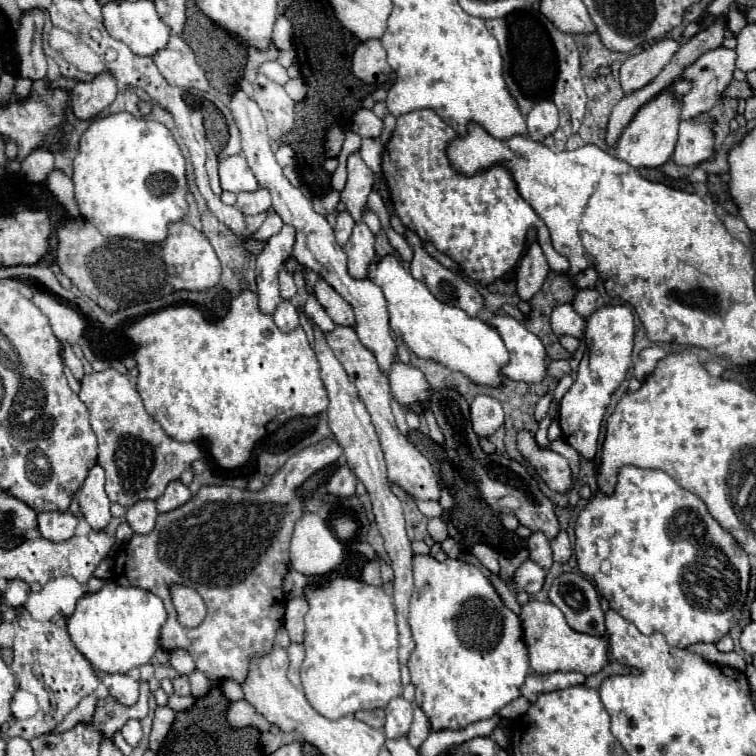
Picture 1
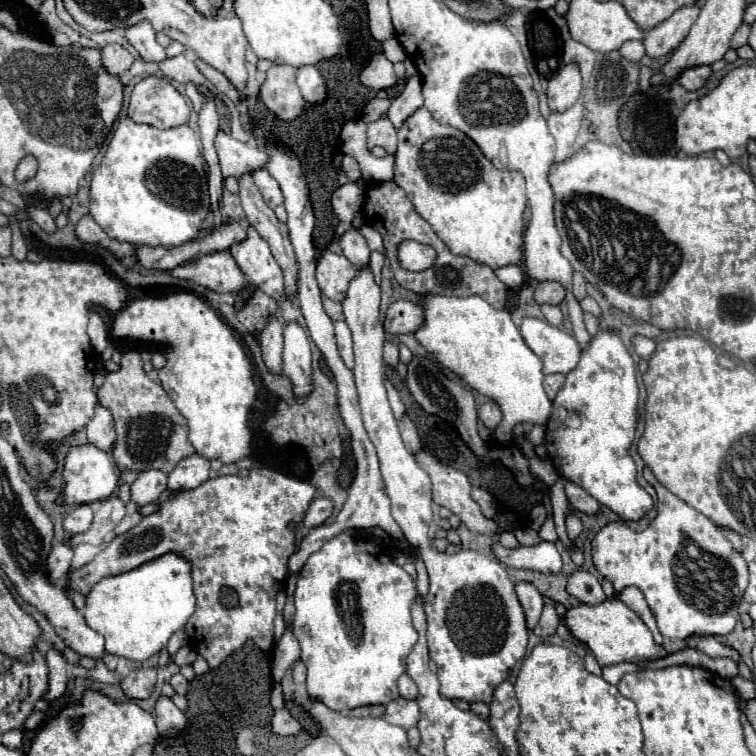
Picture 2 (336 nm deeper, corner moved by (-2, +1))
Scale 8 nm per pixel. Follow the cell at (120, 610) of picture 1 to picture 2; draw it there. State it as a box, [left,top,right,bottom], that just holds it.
[85,553,195,661]

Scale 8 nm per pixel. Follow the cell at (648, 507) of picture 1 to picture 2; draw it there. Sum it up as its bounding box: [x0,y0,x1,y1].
[593,469,749,641]

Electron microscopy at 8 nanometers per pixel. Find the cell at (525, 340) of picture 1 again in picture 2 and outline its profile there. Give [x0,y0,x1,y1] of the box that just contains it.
[521,319,581,373]

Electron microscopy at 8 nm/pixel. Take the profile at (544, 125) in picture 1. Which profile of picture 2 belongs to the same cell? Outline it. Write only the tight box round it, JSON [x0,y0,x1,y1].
[547,63,581,111]

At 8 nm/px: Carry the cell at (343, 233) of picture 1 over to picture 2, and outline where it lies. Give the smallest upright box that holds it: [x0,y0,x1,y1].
[339,227,369,269]

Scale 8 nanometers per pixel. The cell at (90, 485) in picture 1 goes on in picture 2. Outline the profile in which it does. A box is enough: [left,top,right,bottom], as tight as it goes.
[87,403,115,449]

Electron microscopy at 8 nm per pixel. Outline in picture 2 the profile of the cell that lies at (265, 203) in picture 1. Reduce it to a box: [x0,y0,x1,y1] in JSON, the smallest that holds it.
[253,169,283,209]

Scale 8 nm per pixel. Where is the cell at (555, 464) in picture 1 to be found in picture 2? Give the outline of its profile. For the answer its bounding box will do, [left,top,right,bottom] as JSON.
[565,481,599,515]

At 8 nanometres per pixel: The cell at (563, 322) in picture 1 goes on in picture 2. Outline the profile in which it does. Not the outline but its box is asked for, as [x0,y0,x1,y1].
[541,305,563,325]

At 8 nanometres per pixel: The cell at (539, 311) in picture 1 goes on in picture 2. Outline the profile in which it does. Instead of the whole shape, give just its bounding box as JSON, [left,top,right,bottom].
[535,281,565,305]

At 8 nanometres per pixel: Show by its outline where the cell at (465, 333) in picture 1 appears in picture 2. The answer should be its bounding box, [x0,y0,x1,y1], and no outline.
[415,295,553,441]

